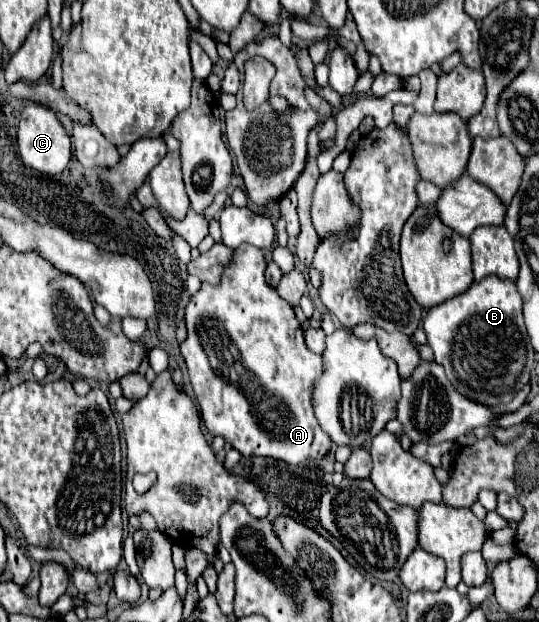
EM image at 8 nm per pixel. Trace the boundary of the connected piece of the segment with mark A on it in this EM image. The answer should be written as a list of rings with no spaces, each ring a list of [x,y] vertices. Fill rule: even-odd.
[[[240,245],[218,287],[202,283],[202,289],[190,299],[186,307],[188,337],[180,351],[188,365],[202,421],[212,437],[222,435],[242,453],[242,457],[262,455],[300,465],[308,459],[322,459],[332,449],[332,441],[318,425],[310,403],[310,385],[322,373],[322,357],[304,345],[302,327],[292,305],[266,281],[264,269],[266,261],[262,251],[250,245]]]

